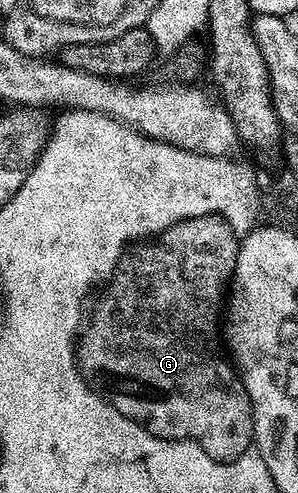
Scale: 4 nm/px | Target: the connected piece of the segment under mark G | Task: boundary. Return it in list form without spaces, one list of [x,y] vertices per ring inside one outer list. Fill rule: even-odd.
[[[217,213],[194,215],[174,223],[172,227],[166,227],[160,235],[156,236],[154,243],[157,244],[146,249],[145,256],[114,285],[113,292],[102,301],[101,323],[105,326],[105,335],[91,340],[90,343],[83,344],[82,347],[80,344],[79,347],[81,376],[84,377],[92,391],[96,391],[112,407],[119,409],[119,413],[123,413],[139,426],[146,427],[152,435],[158,435],[161,439],[191,439],[194,443],[199,444],[212,459],[218,459],[221,463],[238,459],[243,452],[250,450],[255,443],[253,437],[253,407],[249,403],[249,394],[241,381],[240,374],[235,370],[234,364],[223,354],[223,343],[219,338],[219,316],[222,314],[223,300],[226,298],[227,288],[230,286],[233,270],[237,264],[239,235],[236,235],[236,233],[238,234],[234,224]]]

